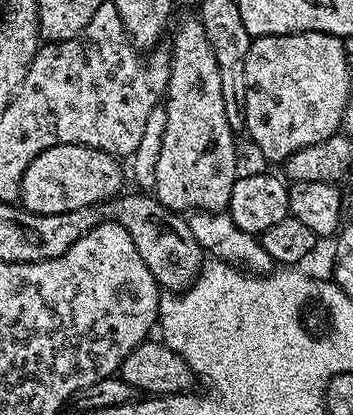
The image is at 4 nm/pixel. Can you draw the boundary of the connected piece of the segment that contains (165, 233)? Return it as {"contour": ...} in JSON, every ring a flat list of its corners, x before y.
{"contour":[[134,191,120,194,103,204,102,211,129,231,137,253,141,255,150,273,162,290,184,292,194,286,205,263,205,252,191,233,188,220,172,209,167,209,147,193]]}

